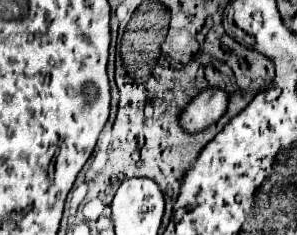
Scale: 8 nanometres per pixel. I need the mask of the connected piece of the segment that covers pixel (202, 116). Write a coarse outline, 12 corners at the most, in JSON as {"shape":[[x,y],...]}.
{"shape":[[207,89],[187,107],[187,131],[215,123],[227,107],[225,93]]}

